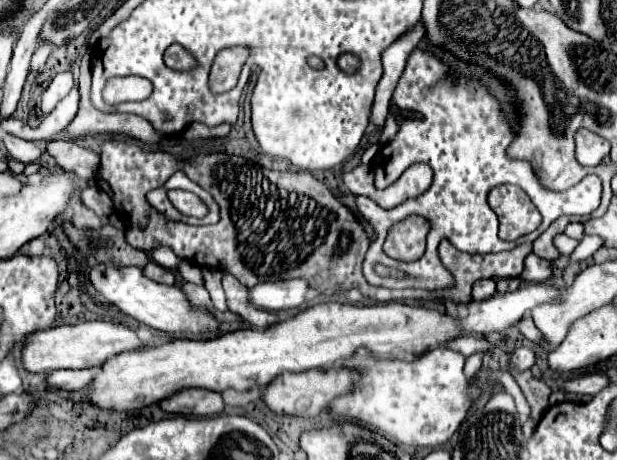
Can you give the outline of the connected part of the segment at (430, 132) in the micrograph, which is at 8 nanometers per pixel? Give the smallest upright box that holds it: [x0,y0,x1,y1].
[355,47,601,291]

